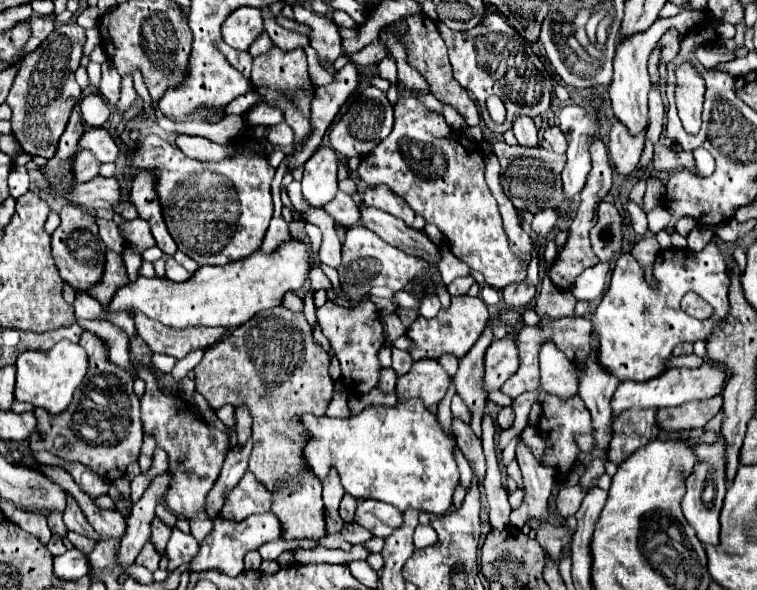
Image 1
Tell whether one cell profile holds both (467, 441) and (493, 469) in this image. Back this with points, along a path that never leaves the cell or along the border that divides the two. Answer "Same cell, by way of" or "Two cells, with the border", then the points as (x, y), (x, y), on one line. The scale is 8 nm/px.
Two cells, with the border (481, 437), (483, 452), (486, 458), (487, 465), (486, 476), (481, 485)

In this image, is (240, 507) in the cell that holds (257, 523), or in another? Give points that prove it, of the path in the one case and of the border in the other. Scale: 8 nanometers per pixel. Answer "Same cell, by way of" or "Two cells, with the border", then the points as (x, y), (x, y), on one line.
Two cells, with the border (217, 516), (223, 517), (225, 520), (243, 521), (245, 518), (251, 516), (251, 514), (270, 512)

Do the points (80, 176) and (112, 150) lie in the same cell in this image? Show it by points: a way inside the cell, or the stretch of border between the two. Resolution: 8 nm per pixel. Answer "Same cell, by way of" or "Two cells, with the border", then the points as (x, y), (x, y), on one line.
Two cells, with the border (74, 159), (77, 157), (77, 154), (79, 154), (79, 152), (89, 151), (90, 153), (93, 153), (93, 156), (95, 156), (95, 158), (100, 163)

